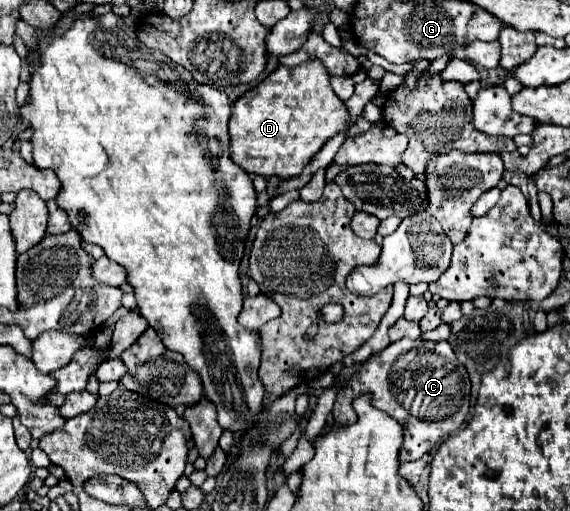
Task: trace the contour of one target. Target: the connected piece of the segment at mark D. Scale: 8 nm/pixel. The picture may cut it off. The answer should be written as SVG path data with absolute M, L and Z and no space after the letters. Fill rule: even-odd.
M308 60L296 68L278 66L268 78L264 78L256 88L248 90L242 98L238 98L232 106L232 116L228 124L230 134L230 152L232 162L240 164L244 172L258 174L258 176L278 176L280 180L288 180L298 176L310 158L340 130L348 128L350 112L340 98L336 98L330 76L324 70L320 60Z

